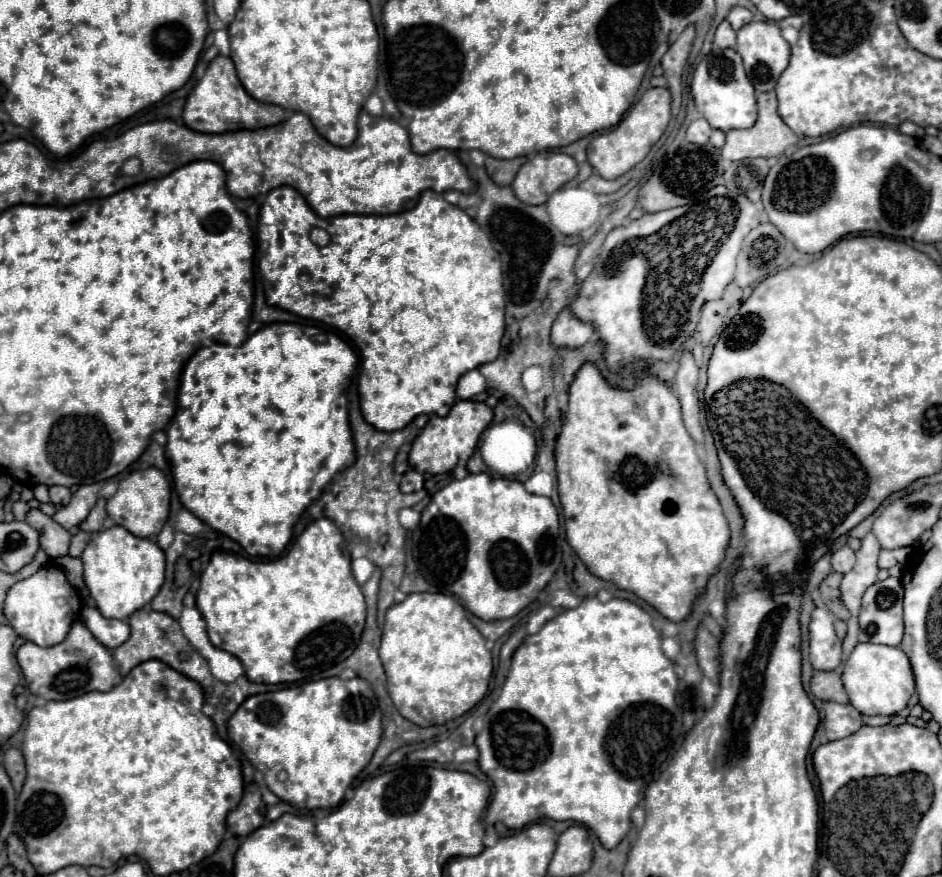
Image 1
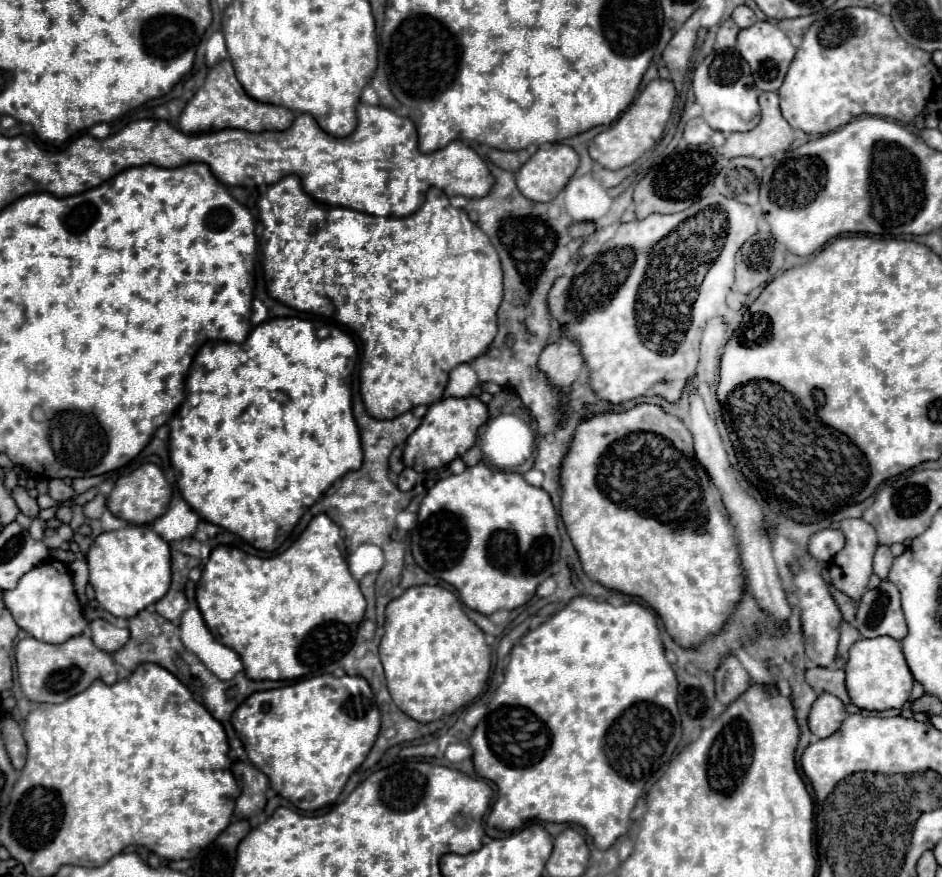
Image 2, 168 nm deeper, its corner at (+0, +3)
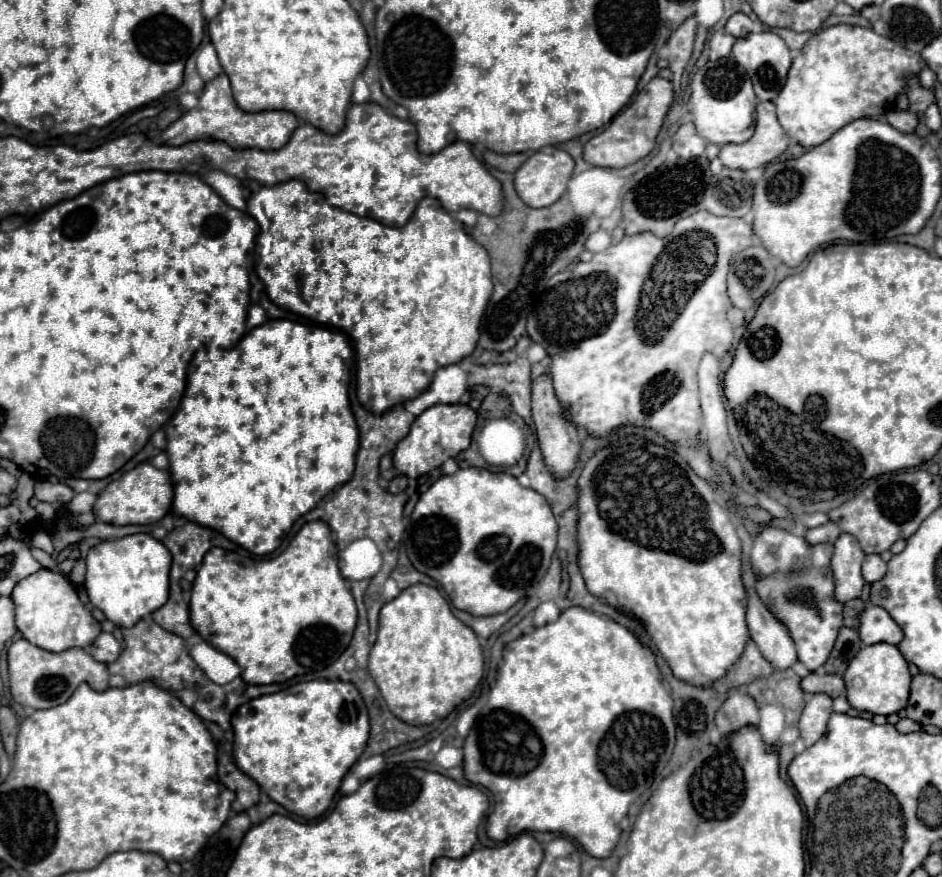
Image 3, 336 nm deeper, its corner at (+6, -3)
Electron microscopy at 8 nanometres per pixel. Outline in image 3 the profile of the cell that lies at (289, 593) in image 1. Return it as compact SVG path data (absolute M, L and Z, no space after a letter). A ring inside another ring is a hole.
M312 521L306 523L306 527L302 527L298 531L298 535L290 541L290 545L274 559L250 559L243 557L235 552L228 553L220 547L214 547L208 551L208 555L204 555L204 563L194 579L192 585L192 599L190 599L190 623L194 627L194 631L212 647L216 647L218 651L224 651L226 655L230 655L242 669L242 679L250 685L264 685L264 683L276 683L276 679L292 679L296 675L304 675L310 671L316 671L320 667L328 667L332 665L348 647L354 627L356 627L356 603L354 597L350 593L350 587L346 583L346 579L342 575L336 575L338 569L338 549L332 541L332 531L324 521Z

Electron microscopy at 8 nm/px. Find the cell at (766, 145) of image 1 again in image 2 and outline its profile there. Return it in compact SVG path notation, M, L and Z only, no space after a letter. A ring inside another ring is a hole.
M778 93L760 95L762 119L746 133L730 133L722 145L724 157L768 157L778 151L786 151L794 141L794 129L782 117L778 107Z

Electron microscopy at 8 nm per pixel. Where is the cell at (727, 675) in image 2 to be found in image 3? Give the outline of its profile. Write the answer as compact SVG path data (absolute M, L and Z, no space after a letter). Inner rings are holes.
M732 689L728 693L728 699L716 713L716 727L726 737L746 725L758 727L758 723L760 723L760 715L756 701L750 695L742 693L740 689Z

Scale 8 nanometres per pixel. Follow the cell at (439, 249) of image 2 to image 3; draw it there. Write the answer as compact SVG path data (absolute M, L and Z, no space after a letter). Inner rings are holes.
M286 181L286 183L278 183L272 187L262 187L260 191L256 191L250 199L248 199L248 209L246 209L260 227L259 234L256 239L256 267L260 271L258 277L264 281L266 291L270 295L270 299L278 305L284 307L288 311L294 311L298 315L304 315L316 323L322 323L326 327L334 327L338 331L342 331L354 345L356 349L356 357L358 357L358 399L360 403L364 403L364 407L368 407L370 411L376 413L384 413L388 409L392 409L394 405L404 403L406 399L414 399L416 395L420 395L428 383L432 383L432 375L436 373L436 369L444 367L444 365L452 365L452 363L460 363L464 357L468 357L478 341L478 325L484 313L484 307L488 305L488 299L492 295L492 275L490 275L490 257L486 253L486 249L482 245L478 245L464 229L458 221L454 221L448 211L440 205L438 199L434 197L424 197L414 215L410 217L410 221L404 227L390 227L384 225L376 219L370 217L358 217L354 213L348 213L340 207L334 207L326 201L326 197L322 193L314 193L308 191L308 187L298 181Z

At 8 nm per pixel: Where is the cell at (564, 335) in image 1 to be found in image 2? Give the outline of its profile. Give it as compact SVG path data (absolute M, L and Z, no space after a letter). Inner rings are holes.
M560 335L554 343L546 345L538 361L538 369L544 371L548 379L564 391L568 391L570 385L580 377L582 367L584 359L580 343L568 335Z

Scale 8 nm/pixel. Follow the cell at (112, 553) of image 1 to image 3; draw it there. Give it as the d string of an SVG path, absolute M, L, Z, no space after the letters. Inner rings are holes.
M136 533L104 541L88 551L86 591L90 603L118 627L134 627L144 615L154 613L168 601L168 577L172 555L162 541L148 533Z

